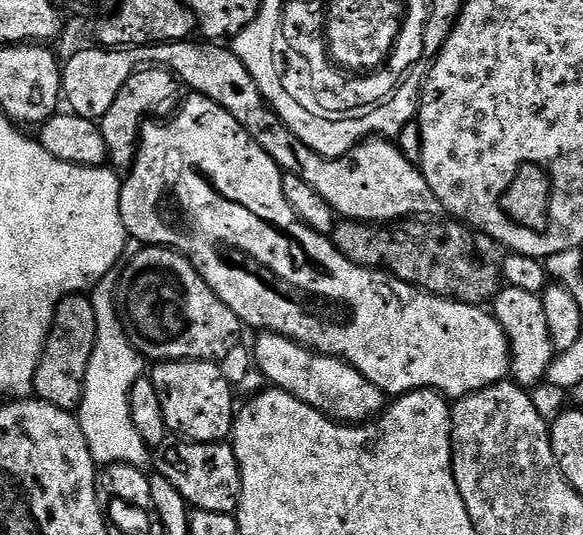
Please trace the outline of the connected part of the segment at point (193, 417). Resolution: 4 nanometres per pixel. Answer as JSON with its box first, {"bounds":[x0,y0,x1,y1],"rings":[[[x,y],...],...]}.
{"bounds":[149,360,237,444],"rings":[[[168,360],[154,365],[149,379],[161,402],[161,414],[167,423],[168,433],[184,440],[194,440],[196,444],[214,444],[230,437],[233,421],[237,415],[237,403],[231,397],[233,385],[223,377],[222,367],[211,360]]]}

